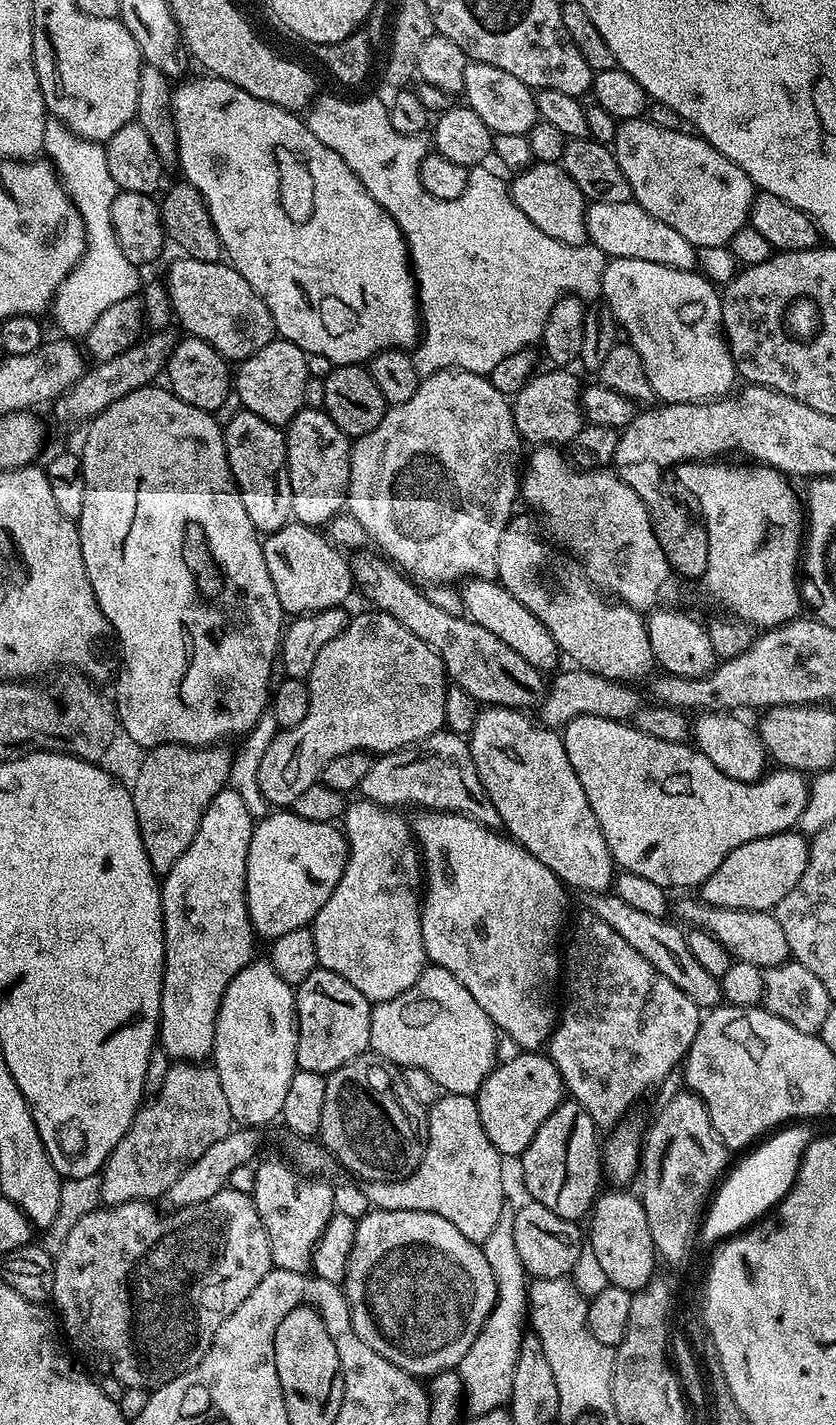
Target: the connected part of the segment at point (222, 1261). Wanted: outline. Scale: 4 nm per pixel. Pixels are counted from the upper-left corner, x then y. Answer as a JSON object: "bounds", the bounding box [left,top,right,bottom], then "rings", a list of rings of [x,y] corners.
{"bounds":[50,1190,273,1390],"rings":[[[221,1190],[213,1197],[200,1204],[192,1204],[188,1207],[181,1207],[173,1211],[173,1216],[159,1216],[152,1209],[151,1203],[142,1200],[132,1200],[129,1204],[117,1204],[108,1206],[102,1210],[95,1210],[86,1213],[70,1230],[69,1237],[59,1256],[54,1260],[54,1271],[50,1276],[50,1292],[52,1288],[52,1300],[56,1303],[56,1308],[60,1311],[60,1320],[64,1323],[64,1332],[72,1339],[72,1344],[81,1352],[88,1356],[88,1360],[97,1368],[97,1373],[105,1376],[118,1378],[125,1388],[140,1387],[147,1390],[155,1389],[161,1384],[170,1382],[183,1372],[189,1372],[199,1364],[204,1357],[206,1348],[202,1343],[196,1344],[196,1320],[200,1324],[212,1324],[219,1326],[224,1321],[225,1313],[221,1312],[200,1312],[195,1316],[192,1313],[192,1279],[195,1276],[204,1276],[204,1296],[212,1304],[220,1304],[223,1300],[228,1300],[232,1295],[236,1298],[243,1297],[248,1289],[258,1286],[258,1282],[273,1267],[272,1258],[268,1250],[268,1235],[260,1221],[260,1215],[256,1209],[253,1197],[249,1193],[235,1190]]]}

